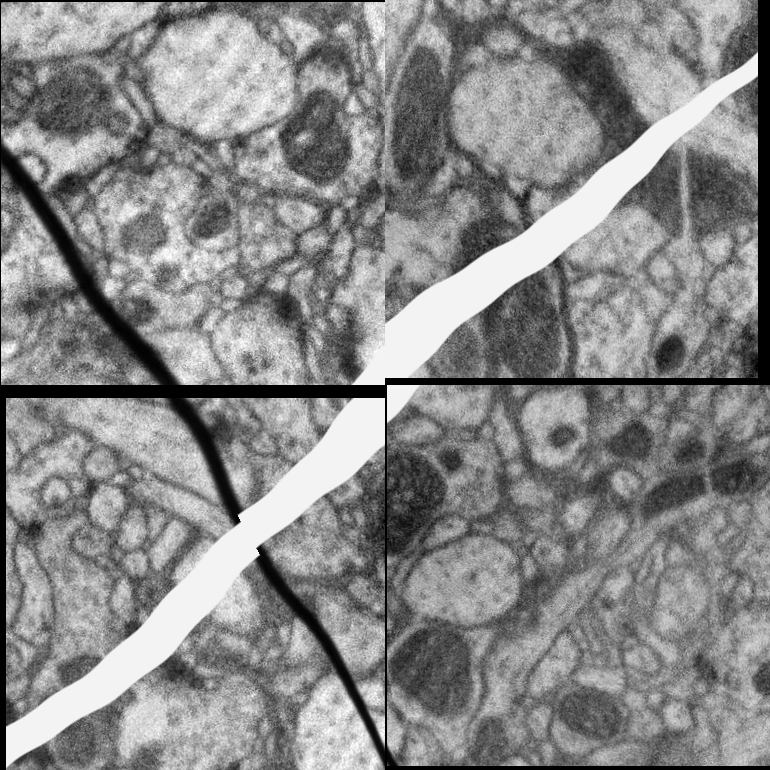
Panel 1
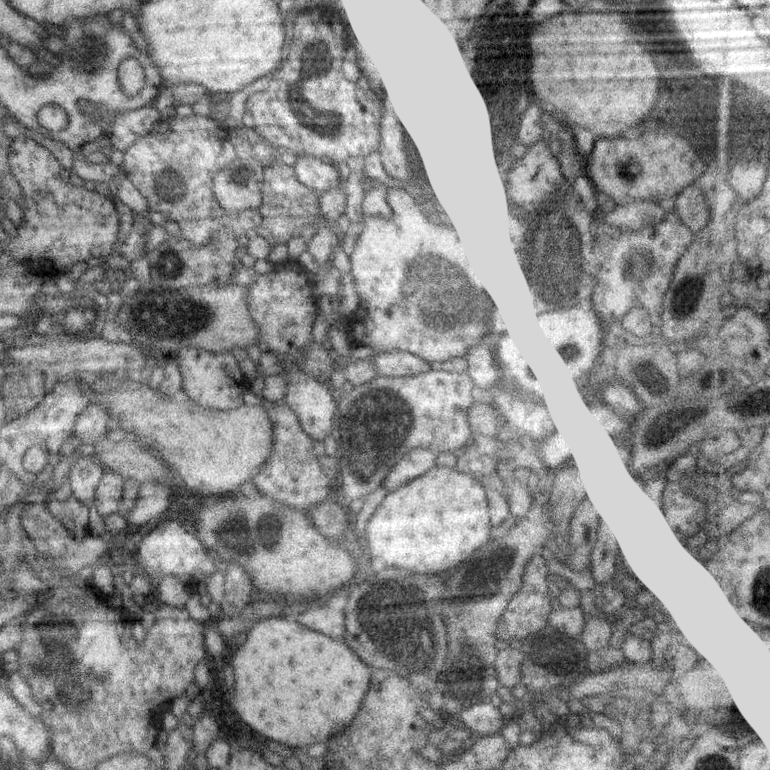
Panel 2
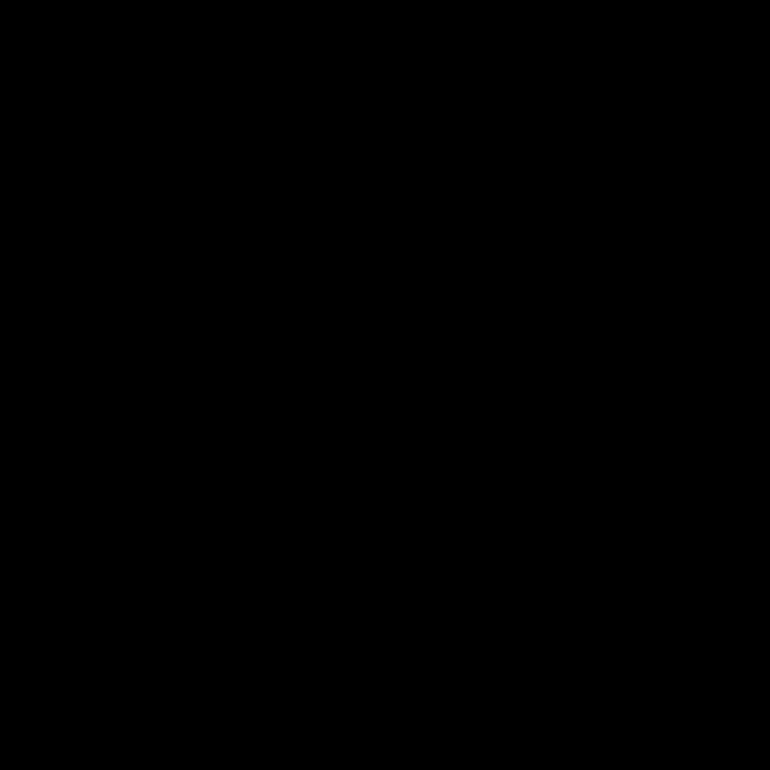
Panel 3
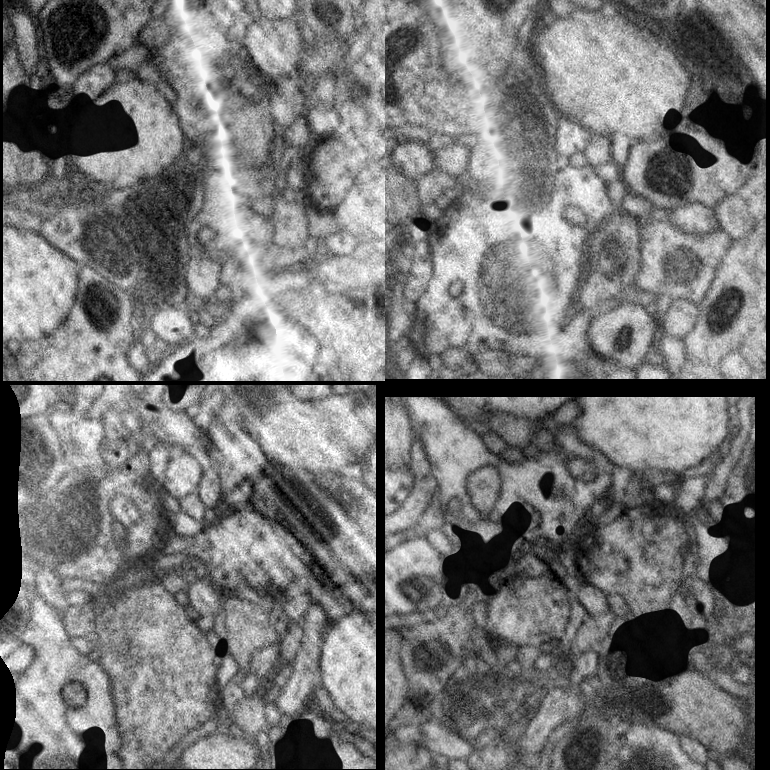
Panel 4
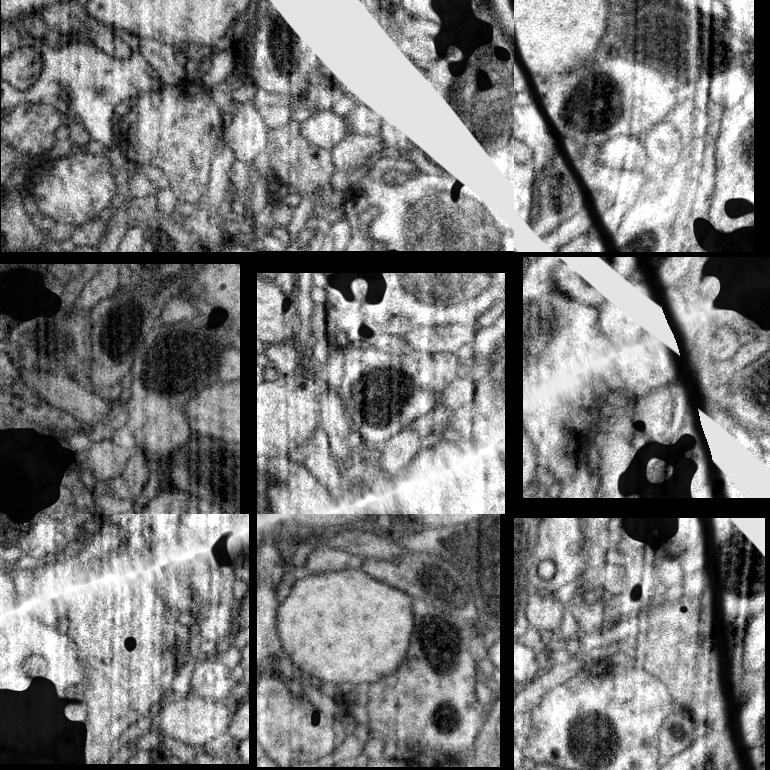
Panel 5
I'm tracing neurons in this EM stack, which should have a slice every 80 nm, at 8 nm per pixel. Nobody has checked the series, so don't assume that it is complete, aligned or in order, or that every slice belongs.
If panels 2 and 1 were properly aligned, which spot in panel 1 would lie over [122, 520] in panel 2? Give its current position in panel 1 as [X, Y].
[149, 553]

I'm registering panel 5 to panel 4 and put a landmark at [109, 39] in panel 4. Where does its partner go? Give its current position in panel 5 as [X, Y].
[418, 401]

